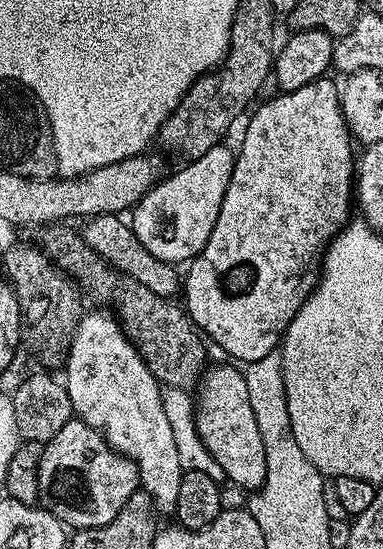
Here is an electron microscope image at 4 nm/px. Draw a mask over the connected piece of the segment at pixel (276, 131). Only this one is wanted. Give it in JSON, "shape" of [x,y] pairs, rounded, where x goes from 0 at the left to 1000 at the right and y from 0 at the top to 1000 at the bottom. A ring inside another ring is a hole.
{"shape":[[[856,140],[822,144],[809,155],[789,155],[789,162],[775,166],[721,169],[713,180],[695,182],[668,204],[661,200],[645,211],[648,233],[637,239],[627,275],[621,268],[614,277],[601,337],[590,337],[590,359],[580,359],[580,381],[569,388],[569,403],[559,403],[548,439],[538,439],[522,463],[496,474],[486,486],[491,495],[483,492],[475,501],[475,557],[491,576],[546,619],[554,616],[598,647],[587,647],[598,656],[624,658],[637,665],[674,658],[723,638],[757,585],[768,585],[778,563],[802,548],[807,534],[825,525],[830,495],[841,486],[841,466],[856,444],[885,424],[888,415],[911,404],[909,383],[924,377],[924,253],[898,217],[890,168],[880,153],[867,153],[862,146]]]}

